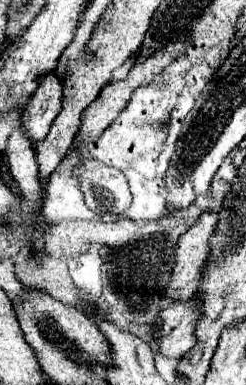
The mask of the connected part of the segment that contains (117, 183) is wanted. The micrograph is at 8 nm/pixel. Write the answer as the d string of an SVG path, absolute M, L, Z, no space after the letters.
M82 158L72 176L78 180L84 200L98 214L122 214L130 208L132 194L124 174L94 158Z

